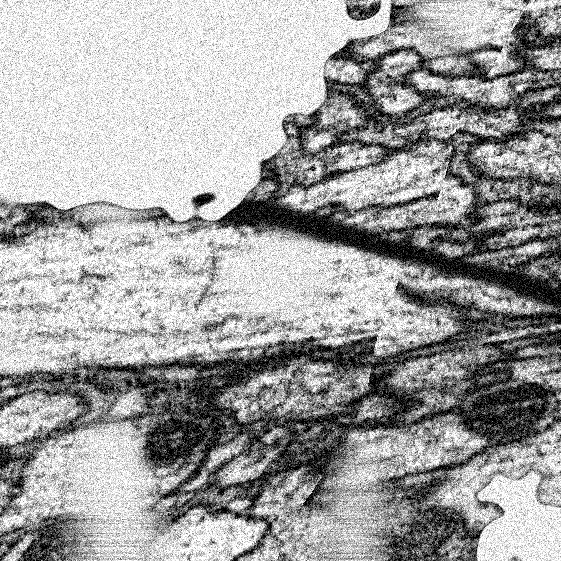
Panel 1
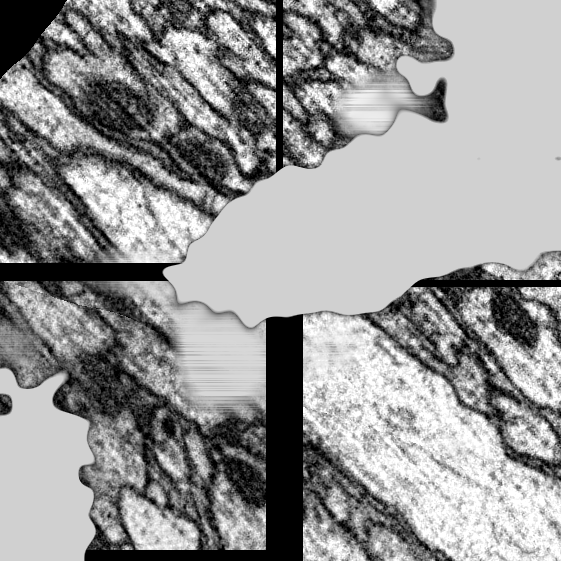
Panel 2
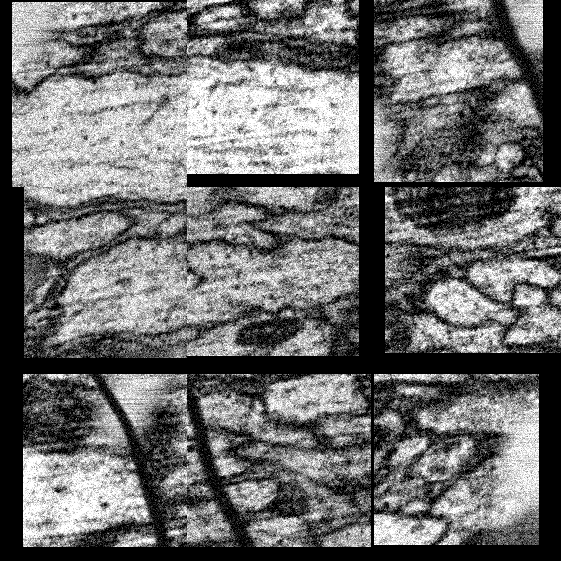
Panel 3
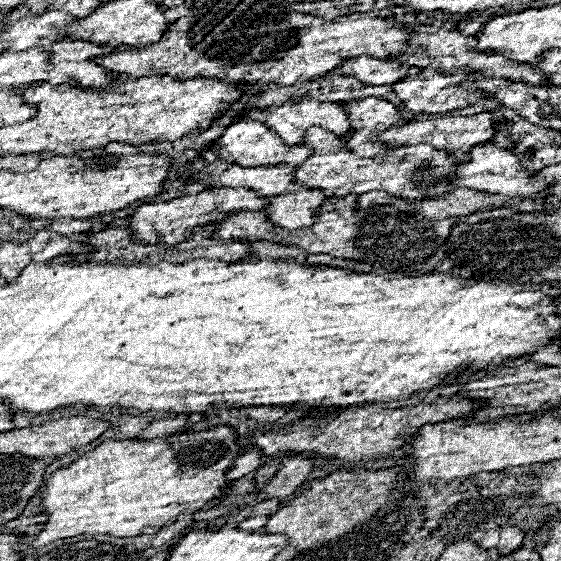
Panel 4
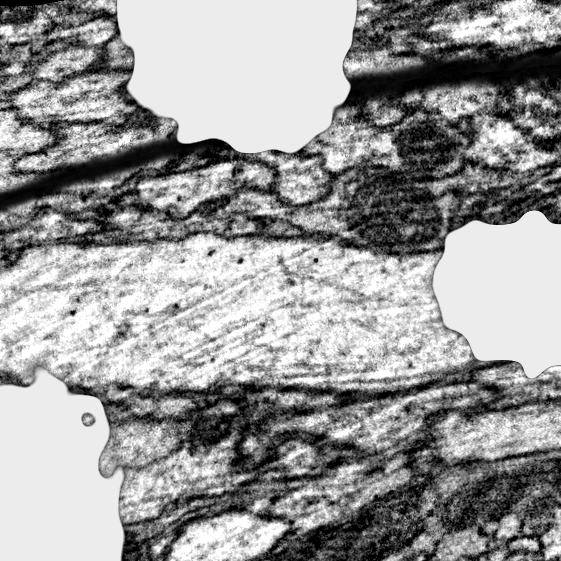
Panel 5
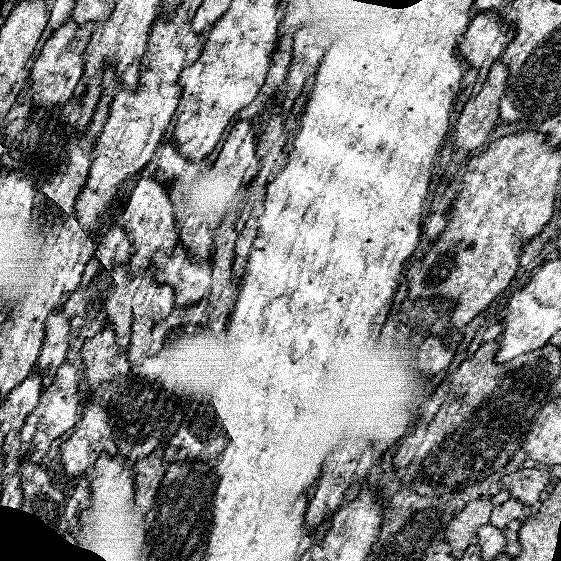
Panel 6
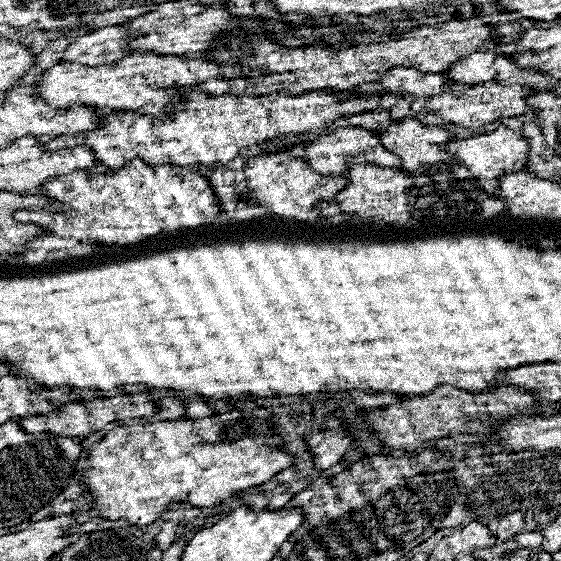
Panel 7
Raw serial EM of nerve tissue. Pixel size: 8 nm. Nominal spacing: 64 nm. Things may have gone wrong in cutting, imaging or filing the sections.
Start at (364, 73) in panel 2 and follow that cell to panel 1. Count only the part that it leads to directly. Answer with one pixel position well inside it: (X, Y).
(332, 70)

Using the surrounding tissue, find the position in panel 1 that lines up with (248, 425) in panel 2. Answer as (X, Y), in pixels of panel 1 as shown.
(220, 387)

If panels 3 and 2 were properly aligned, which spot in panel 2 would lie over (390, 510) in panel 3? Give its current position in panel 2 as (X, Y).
(170, 504)

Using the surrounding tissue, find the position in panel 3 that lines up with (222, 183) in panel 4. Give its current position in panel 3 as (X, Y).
(435, 344)

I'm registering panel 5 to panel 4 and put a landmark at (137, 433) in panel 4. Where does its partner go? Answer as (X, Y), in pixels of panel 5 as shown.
(133, 415)

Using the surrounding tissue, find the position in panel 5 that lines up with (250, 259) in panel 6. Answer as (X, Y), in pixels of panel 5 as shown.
(275, 238)

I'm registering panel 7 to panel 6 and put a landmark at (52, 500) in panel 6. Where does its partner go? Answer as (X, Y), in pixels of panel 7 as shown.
(550, 139)

